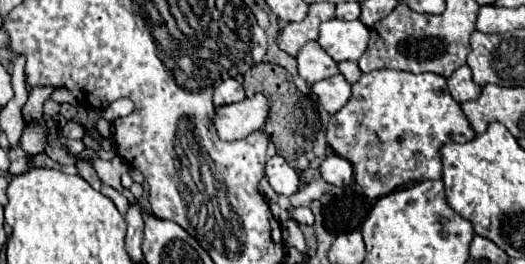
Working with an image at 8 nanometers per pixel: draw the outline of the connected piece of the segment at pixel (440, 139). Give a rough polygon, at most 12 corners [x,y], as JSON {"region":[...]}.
{"region":[[377,69],[327,127],[371,199],[475,137],[435,73]]}

